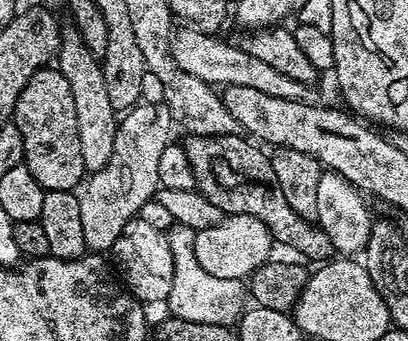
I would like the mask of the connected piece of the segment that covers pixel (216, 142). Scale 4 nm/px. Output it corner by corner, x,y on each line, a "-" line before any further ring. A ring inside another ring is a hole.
232,133
224,136
189,136
183,141
190,166
193,167
197,191
209,199
211,203
219,208
223,215
243,215
258,218
270,230
273,241
277,245
285,244
296,252
301,252
305,261
318,260
316,262
328,262
333,259
334,249
326,230
322,230
315,222
303,220
290,207
286,201
286,194
278,186
277,178
274,175
274,168
271,157
259,145
250,141
247,137

